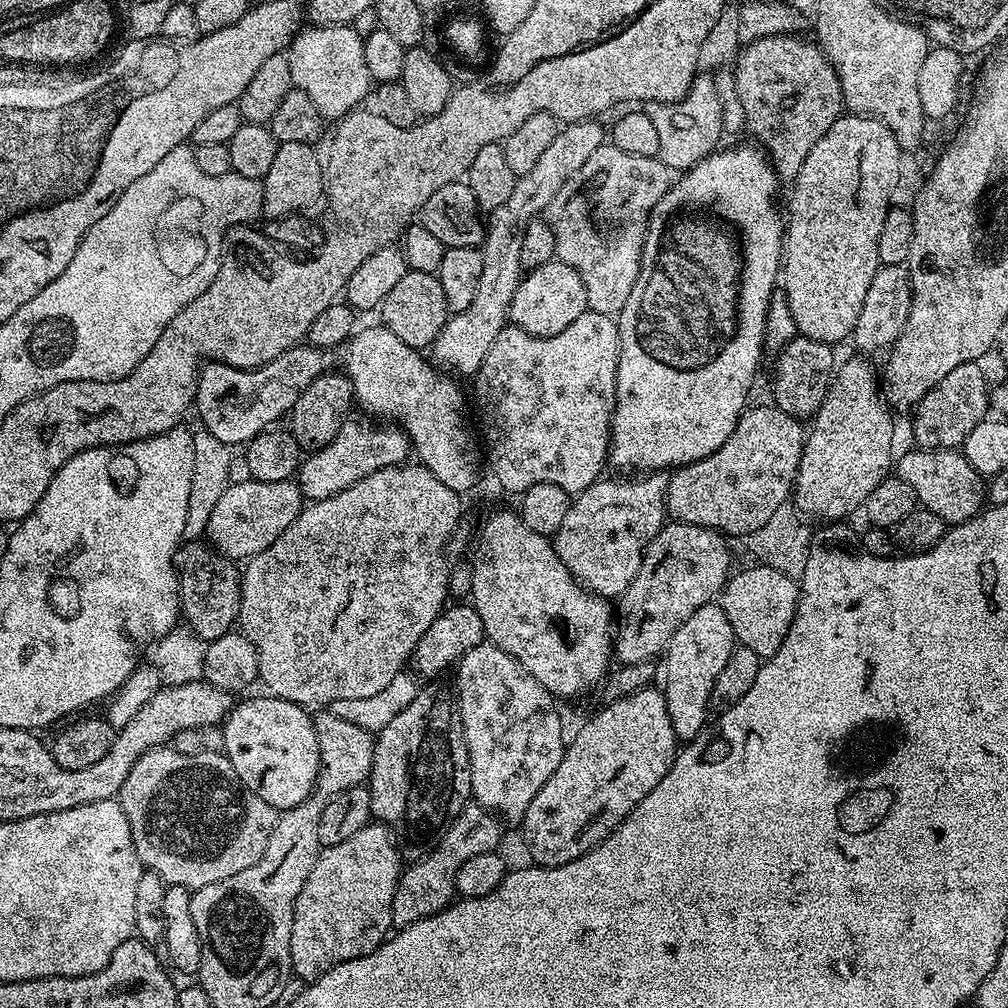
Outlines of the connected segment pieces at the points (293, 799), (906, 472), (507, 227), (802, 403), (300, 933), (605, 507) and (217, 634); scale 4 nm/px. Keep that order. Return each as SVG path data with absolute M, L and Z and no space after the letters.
M263 694L264 696L256 696L253 700L244 700L235 705L232 711L228 713L228 719L222 725L224 731L224 748L222 747L223 755L227 756L228 760L234 766L234 770L238 774L238 778L245 784L251 792L258 794L258 798L262 798L262 802L266 802L270 807L283 810L285 808L293 808L298 806L307 796L313 795L316 787L316 777L320 774L320 747L318 746L318 738L316 737L316 725L311 715L307 716L305 709L299 704L283 700L271 694Z
M913 447L913 452L899 453L894 464L894 475L914 490L919 507L930 510L942 518L945 525L964 524L977 516L986 504L986 480L970 462L963 451L950 448L925 450Z
M593 118L565 123L560 129L558 138L554 138L553 144L538 157L535 166L528 173L517 176L516 185L514 191L510 193L510 198L506 198L506 202L502 202L502 206L498 206L494 211L487 213L484 242L480 248L482 275L478 278L478 290L474 294L470 306L466 306L466 310L449 315L444 328L438 334L438 338L430 349L435 363L441 369L447 370L457 377L475 377L476 371L482 366L482 358L486 358L491 344L494 343L494 338L498 338L500 331L509 323L510 302L514 300L514 290L518 290L522 279L522 234L524 228L541 214L547 213L554 194L558 194L560 187L578 170L582 170L582 162L586 162L586 158L590 158L590 154L594 154L594 150L598 150L598 146L602 146L606 142L606 128L605 125L603 128L599 124L600 122L599 119Z
M799 334L786 347L781 348L775 357L776 373L772 376L775 407L801 422L815 417L822 402L828 397L828 390L834 383L834 373L838 368L838 359L832 352L835 352L833 345Z
M379 822L368 823L362 830L358 830L358 834L346 838L346 842L338 842L338 846L324 848L314 862L314 870L310 870L310 878L306 878L306 886L302 886L302 894L298 894L294 906L294 922L290 930L293 973L297 977L301 976L304 982L311 982L334 966L362 958L383 944L394 928L392 903L401 871L402 861L397 841Z
M667 471L616 478L620 480L601 478L573 499L570 510L566 510L562 526L558 526L556 531L554 547L558 558L583 588L596 596L619 598L630 586L630 582L634 582L634 574L638 574L638 566L642 566L644 548L666 523L664 496L668 493L668 478Z
M190 540L181 543L174 557L178 569L180 614L183 623L188 623L186 628L189 633L205 642L217 640L222 638L222 634L233 631L239 621L242 572L228 557L220 555L215 547Z

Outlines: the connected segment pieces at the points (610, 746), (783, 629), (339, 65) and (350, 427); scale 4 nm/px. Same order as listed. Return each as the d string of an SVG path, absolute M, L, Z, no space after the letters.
M659 687L637 688L621 700L604 704L601 709L577 730L573 740L571 737L567 741L564 760L558 770L554 770L550 782L534 794L534 802L530 802L526 810L522 821L524 840L537 865L545 868L562 866L601 844L623 822L626 814L630 814L630 810L634 810L634 806L666 778L674 762L678 741L670 722L670 710L666 710L666 698Z
M757 563L752 567L756 568L744 568L741 572L736 570L729 575L718 603L724 609L726 618L730 618L737 645L767 658L776 653L778 646L782 646L790 630L790 622L794 622L800 585L786 574L764 564Z
M346 24L305 27L293 36L286 55L290 62L292 87L309 96L325 121L335 122L341 116L347 116L349 112L359 109L363 100L365 103L369 99L374 81L370 70L366 70L364 36L355 27Z
M349 418L344 421L342 430L334 434L334 442L315 449L312 456L303 461L298 473L300 492L304 495L305 501L315 502L325 500L350 486L354 482L362 482L374 470L389 468L395 464L405 463L410 456L410 441L404 429L399 426L384 426L379 428L379 423L371 419L355 420Z

